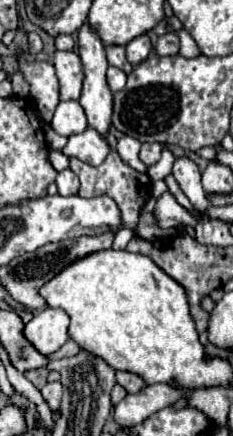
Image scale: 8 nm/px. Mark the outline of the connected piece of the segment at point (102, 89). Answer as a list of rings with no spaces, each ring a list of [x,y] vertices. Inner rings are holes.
[[[85,22],[79,28],[79,42],[77,42],[77,52],[79,58],[83,62],[83,72],[85,72],[85,80],[83,80],[83,90],[81,90],[81,98],[79,104],[83,106],[85,114],[87,114],[87,122],[91,128],[95,128],[99,134],[107,134],[109,126],[111,126],[111,110],[113,110],[113,92],[107,86],[105,80],[105,72],[107,72],[107,56],[105,56],[105,46],[99,38],[99,34],[91,28],[89,22]]]

